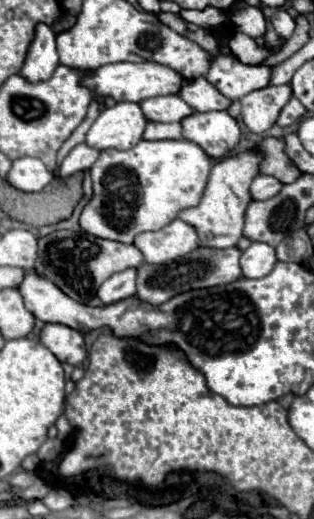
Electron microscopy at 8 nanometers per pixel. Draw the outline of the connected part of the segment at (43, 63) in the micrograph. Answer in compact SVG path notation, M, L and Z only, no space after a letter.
M47 24L35 26L35 38L29 44L25 64L21 68L21 76L31 82L49 80L53 70L59 66L57 56L56 34Z

